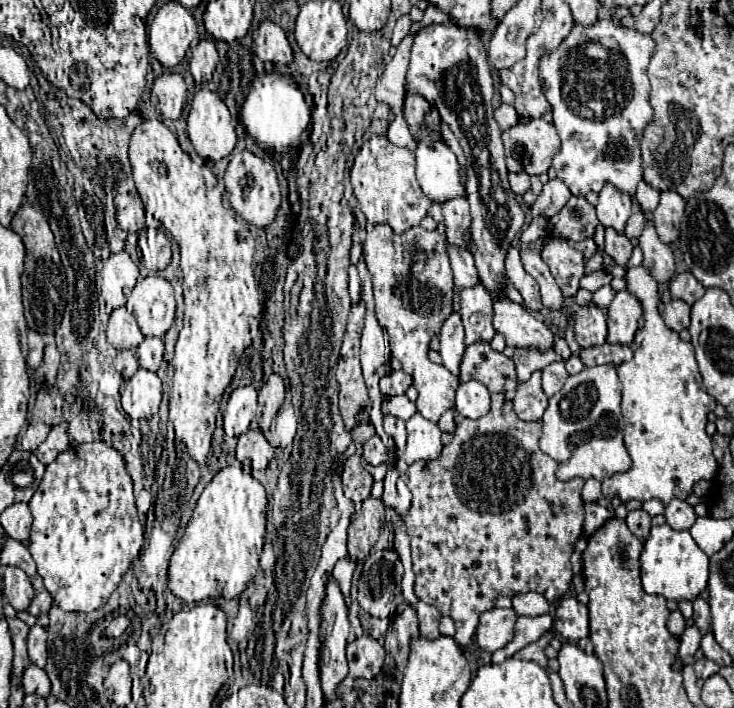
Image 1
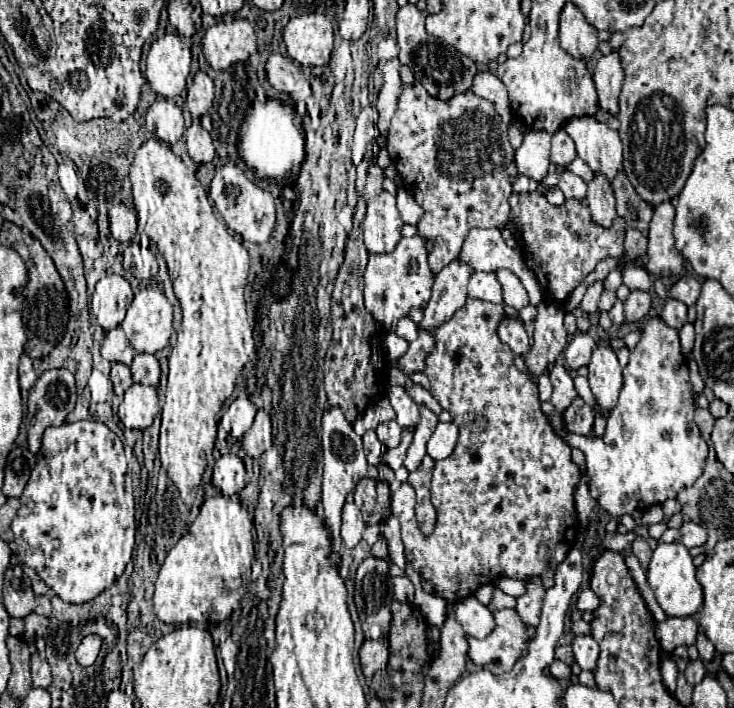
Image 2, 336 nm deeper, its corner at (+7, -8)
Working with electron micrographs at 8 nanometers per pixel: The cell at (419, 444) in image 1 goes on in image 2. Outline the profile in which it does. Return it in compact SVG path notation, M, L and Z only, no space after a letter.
M392 386L392 390L390 390L390 404L392 404L392 408L398 414L396 422L402 428L418 424L418 420L420 420L418 404L408 396L408 392L406 392L404 386Z

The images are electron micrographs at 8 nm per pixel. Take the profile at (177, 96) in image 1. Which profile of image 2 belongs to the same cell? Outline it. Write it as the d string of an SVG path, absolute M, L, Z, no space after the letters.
M160 98L150 106L146 114L146 125L150 127L149 123L154 124L154 136L168 144L178 142L184 134L182 110L166 98Z

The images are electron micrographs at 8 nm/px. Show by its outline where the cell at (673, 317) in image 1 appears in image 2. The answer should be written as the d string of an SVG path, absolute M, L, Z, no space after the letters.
M670 298L670 300L666 300L660 318L662 318L670 328L680 330L680 328L686 324L686 310L688 310L686 304L682 304L680 300Z

